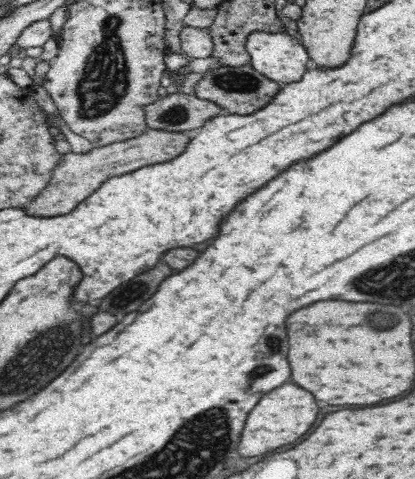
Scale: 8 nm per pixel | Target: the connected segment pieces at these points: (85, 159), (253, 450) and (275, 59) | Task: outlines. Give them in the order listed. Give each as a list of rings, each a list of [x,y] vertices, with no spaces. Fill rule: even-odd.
[[[147,130],[136,138],[122,142],[115,142],[106,146],[93,147],[89,152],[77,154],[73,151],[63,154],[56,164],[51,182],[35,200],[27,204],[24,209],[36,217],[50,217],[68,214],[76,209],[80,202],[89,198],[110,177],[139,170],[143,166],[166,162],[184,152],[192,132],[166,132],[165,130]]]
[[[282,384],[280,388],[268,392],[248,414],[238,450],[242,456],[250,458],[250,456],[260,456],[280,446],[286,446],[298,440],[300,436],[304,436],[314,426],[316,416],[318,416],[318,404],[310,392],[306,392],[296,384]]]
[[[250,31],[245,45],[253,69],[282,85],[298,82],[310,60],[306,47],[289,31]]]

